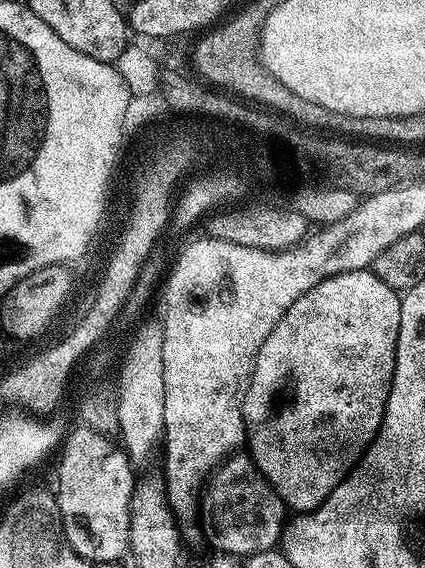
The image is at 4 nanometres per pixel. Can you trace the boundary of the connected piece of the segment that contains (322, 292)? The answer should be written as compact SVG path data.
M373 269L344 272L316 284L316 288L312 288L304 296L300 296L300 300L296 300L296 304L292 304L292 308L288 308L288 312L284 312L280 324L276 324L276 328L272 328L268 340L264 340L264 348L260 348L258 357L258 368L254 371L254 381L248 388L242 405L246 425L246 442L248 443L248 453L254 459L259 472L271 483L276 493L282 498L284 506L291 511L292 509L294 512L315 510L317 506L324 504L324 500L328 500L332 491L346 479L346 475L362 459L362 455L366 453L366 449L370 447L374 437L378 435L378 429L384 420L384 412L396 368L401 303L399 291L378 279Z

